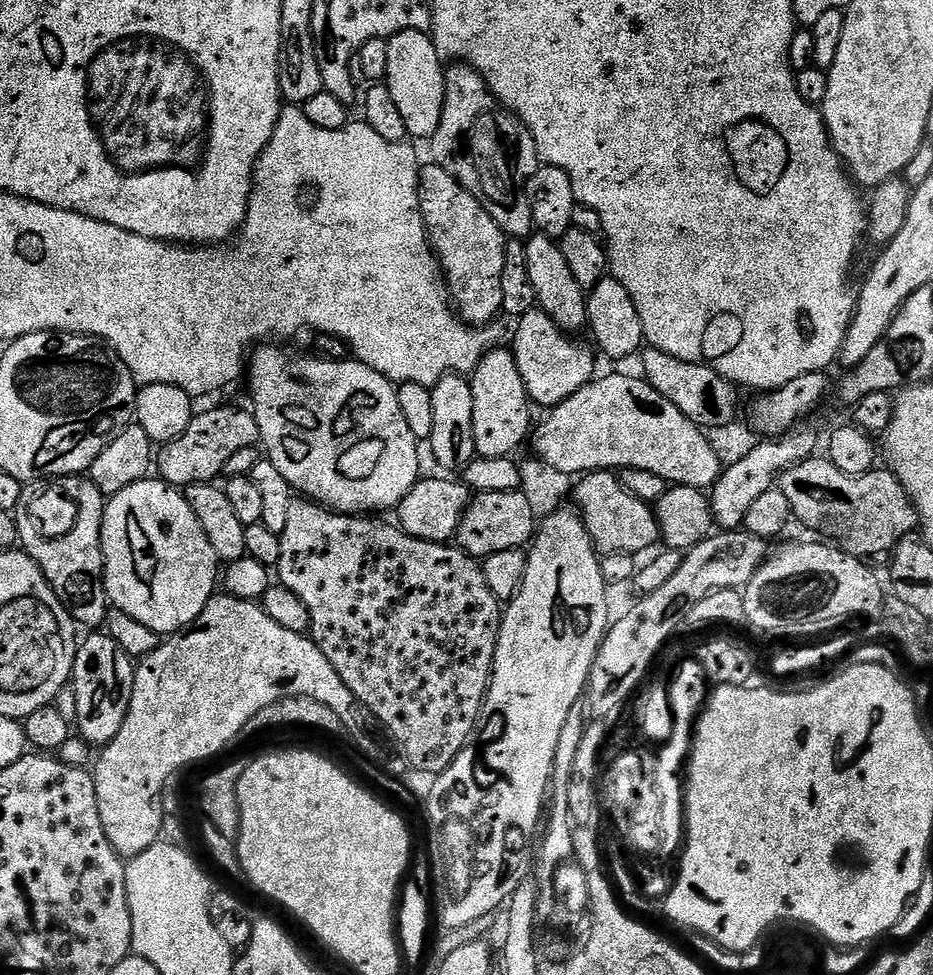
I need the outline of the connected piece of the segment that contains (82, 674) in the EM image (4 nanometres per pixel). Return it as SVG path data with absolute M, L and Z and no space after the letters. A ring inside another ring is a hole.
M88 634L79 641L76 661L72 667L70 687L78 702L78 714L74 725L75 731L93 746L108 744L122 730L134 690L136 664L114 638L107 634Z

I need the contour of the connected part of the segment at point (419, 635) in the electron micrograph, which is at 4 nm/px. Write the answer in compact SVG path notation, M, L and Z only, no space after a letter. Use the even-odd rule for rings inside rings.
M307 498L293 499L286 530L282 530L279 536L282 554L275 571L280 572L279 583L298 594L298 598L302 598L302 603L306 605L310 614L308 632L312 641L326 654L327 661L334 666L354 698L364 703L376 716L379 727L383 730L385 728L392 735L392 740L396 743L393 745L405 756L407 767L412 767L416 772L425 772L428 778L435 778L451 766L454 758L458 758L460 751L468 745L475 733L480 711L488 698L488 683L492 681L494 654L500 637L502 601L492 593L490 586L486 586L484 569L477 557L469 556L463 548L448 542L435 544L422 538L414 538L395 523L383 524L380 520L383 519L369 518L364 514L334 512Z

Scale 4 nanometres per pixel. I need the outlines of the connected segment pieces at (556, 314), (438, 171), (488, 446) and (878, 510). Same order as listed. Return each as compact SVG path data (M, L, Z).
M533 234L527 237L523 250L526 274L530 274L530 286L534 286L539 311L545 312L563 332L583 333L588 326L588 297L586 290L574 279L559 243L551 236Z
M428 162L421 167L420 170L420 213L424 219L424 225L428 231L428 242L432 245L433 253L439 263L442 279L448 290L448 299L452 301L452 307L457 316L469 326L488 326L493 323L492 319L502 312L502 270L504 269L504 257L506 255L506 237L503 230L498 226L498 222L494 222L494 218L490 218L490 214L486 214L486 210L478 202L478 198L474 198L474 194L470 194L467 190L456 181L450 174L446 174L446 170L442 170L435 162Z
M500 347L487 349L476 369L470 373L474 394L474 446L477 457L485 460L516 454L512 452L518 451L520 443L529 439L530 425L533 423L528 413L528 391L522 382L522 374L518 374L518 362L512 351Z
M813 458L780 473L778 487L790 501L793 517L816 532L825 532L851 556L869 558L891 553L903 536L917 531L916 507L891 470L851 476L827 458Z

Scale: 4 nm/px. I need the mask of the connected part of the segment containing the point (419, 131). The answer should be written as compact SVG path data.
M402 30L388 37L387 42L386 83L390 98L394 98L394 103L402 113L409 137L417 136L427 141L438 130L438 122L442 122L445 65L438 50L434 50L434 42L428 32Z

